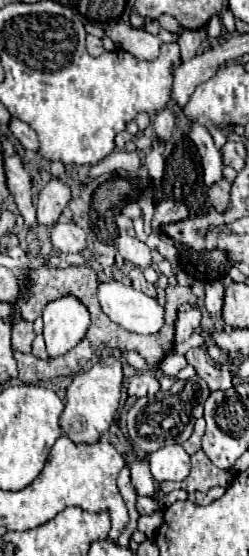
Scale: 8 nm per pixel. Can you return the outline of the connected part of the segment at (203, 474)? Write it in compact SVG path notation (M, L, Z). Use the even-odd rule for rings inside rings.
M196 451L190 455L190 463L192 463L192 469L190 469L190 475L182 482L161 482L159 488L165 493L169 493L175 489L184 489L188 493L195 491L206 491L214 485L222 485L222 487L228 487L232 483L232 475L218 469L216 465L212 465L212 461L204 455L204 451Z

